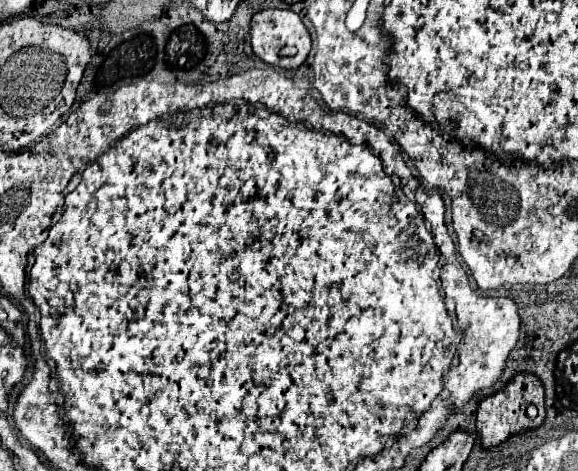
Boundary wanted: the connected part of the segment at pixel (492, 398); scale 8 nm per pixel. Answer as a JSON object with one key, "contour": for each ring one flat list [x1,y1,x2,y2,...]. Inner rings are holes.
{"contour":[[530,372,516,374,504,388,486,396,480,402,478,414,476,414,476,428,478,428,478,434,480,434,480,442,482,442,484,448,490,448,490,446,504,442,508,436,512,436,516,432,538,428,544,422,544,414,546,414,546,410,544,410,544,386,542,386,540,378,536,374,530,374],[530,404,534,404,538,408,536,418,526,416,526,408]]}

